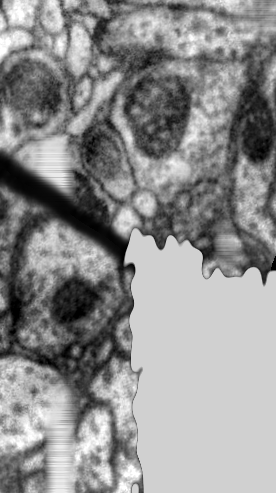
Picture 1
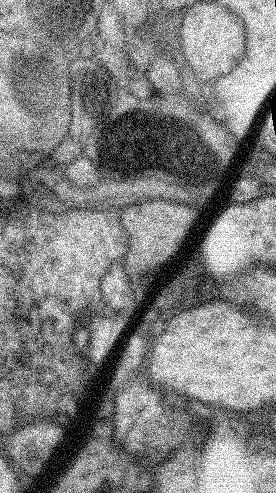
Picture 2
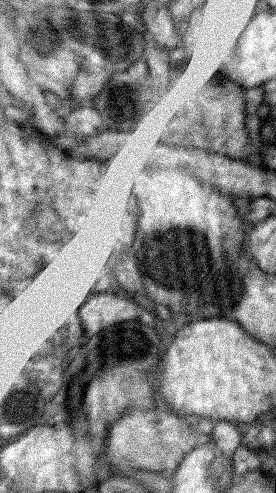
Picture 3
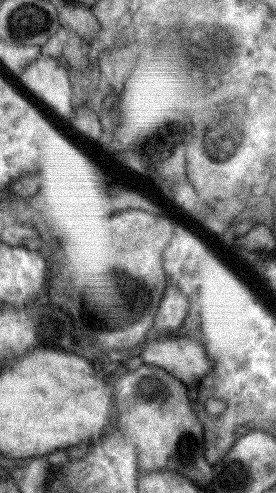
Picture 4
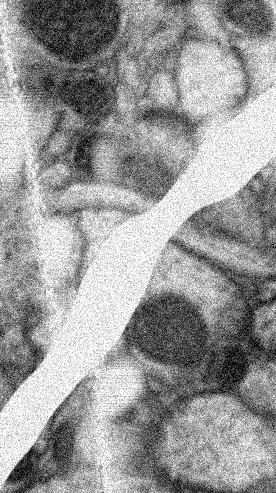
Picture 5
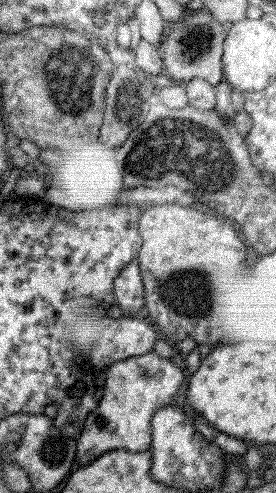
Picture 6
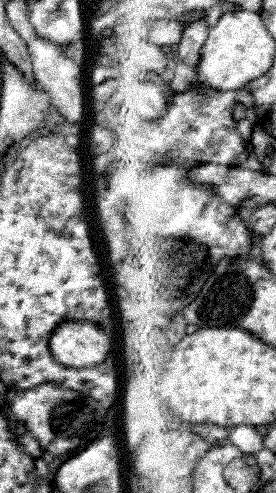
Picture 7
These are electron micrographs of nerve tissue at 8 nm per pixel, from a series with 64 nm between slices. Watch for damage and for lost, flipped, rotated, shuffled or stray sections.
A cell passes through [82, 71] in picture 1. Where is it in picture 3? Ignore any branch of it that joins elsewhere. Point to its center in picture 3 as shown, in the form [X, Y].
[158, 24]

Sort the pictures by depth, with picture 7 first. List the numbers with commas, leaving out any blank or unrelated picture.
7, 3, 5, 4, 2, 6, 1

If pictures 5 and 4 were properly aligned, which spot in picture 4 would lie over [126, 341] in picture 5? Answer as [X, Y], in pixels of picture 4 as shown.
[157, 315]

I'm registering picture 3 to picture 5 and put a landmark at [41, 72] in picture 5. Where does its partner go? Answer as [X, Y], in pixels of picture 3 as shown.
[60, 13]

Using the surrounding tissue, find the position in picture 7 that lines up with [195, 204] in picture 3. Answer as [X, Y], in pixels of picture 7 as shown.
[189, 215]

